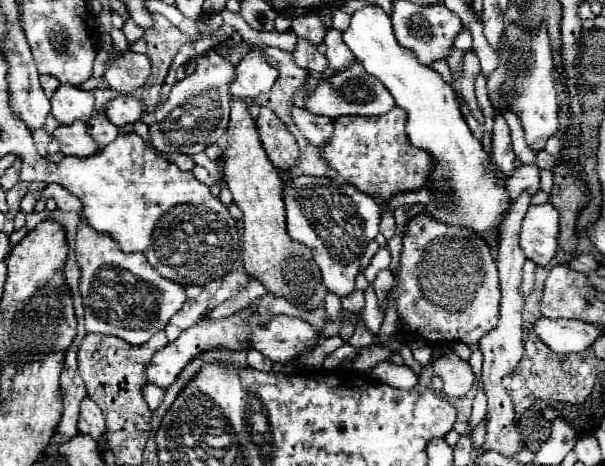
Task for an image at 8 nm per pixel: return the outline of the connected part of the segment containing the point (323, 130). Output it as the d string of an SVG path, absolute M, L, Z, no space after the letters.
M293 108L291 114L293 114L295 126L303 132L307 142L311 142L317 148L329 144L329 140L333 136L333 120L331 118L319 116L309 110L301 110L301 108Z

